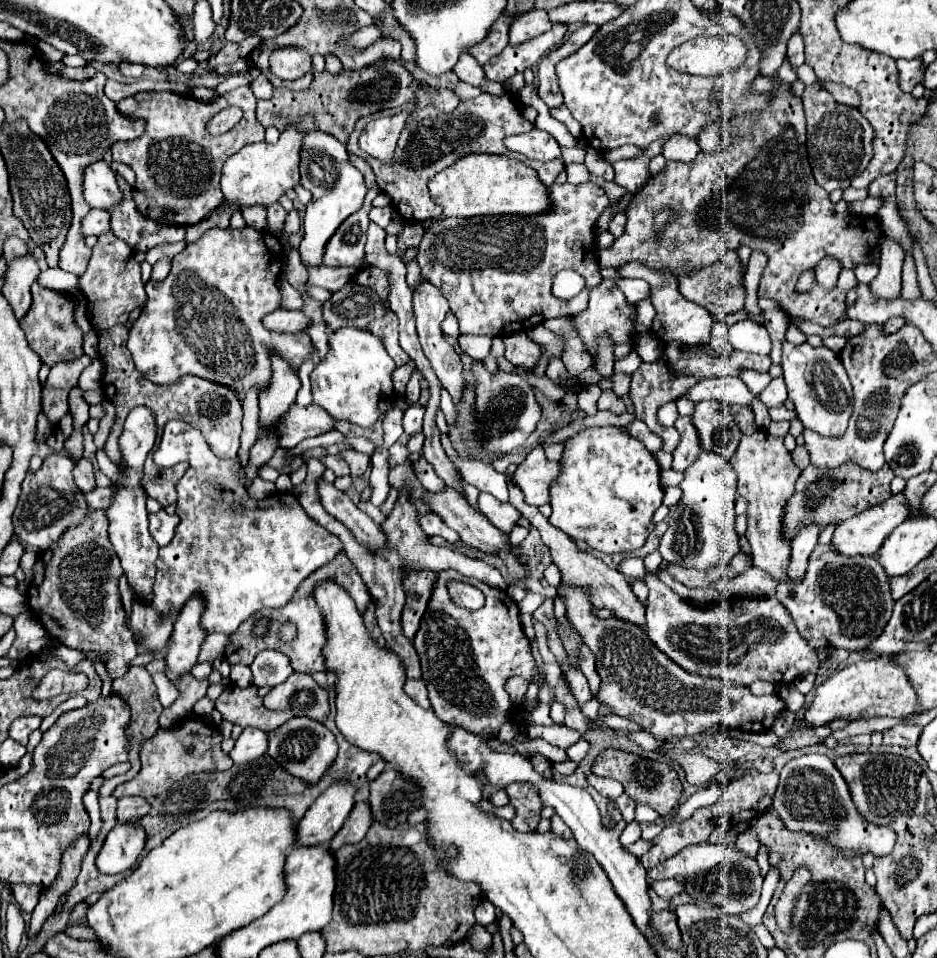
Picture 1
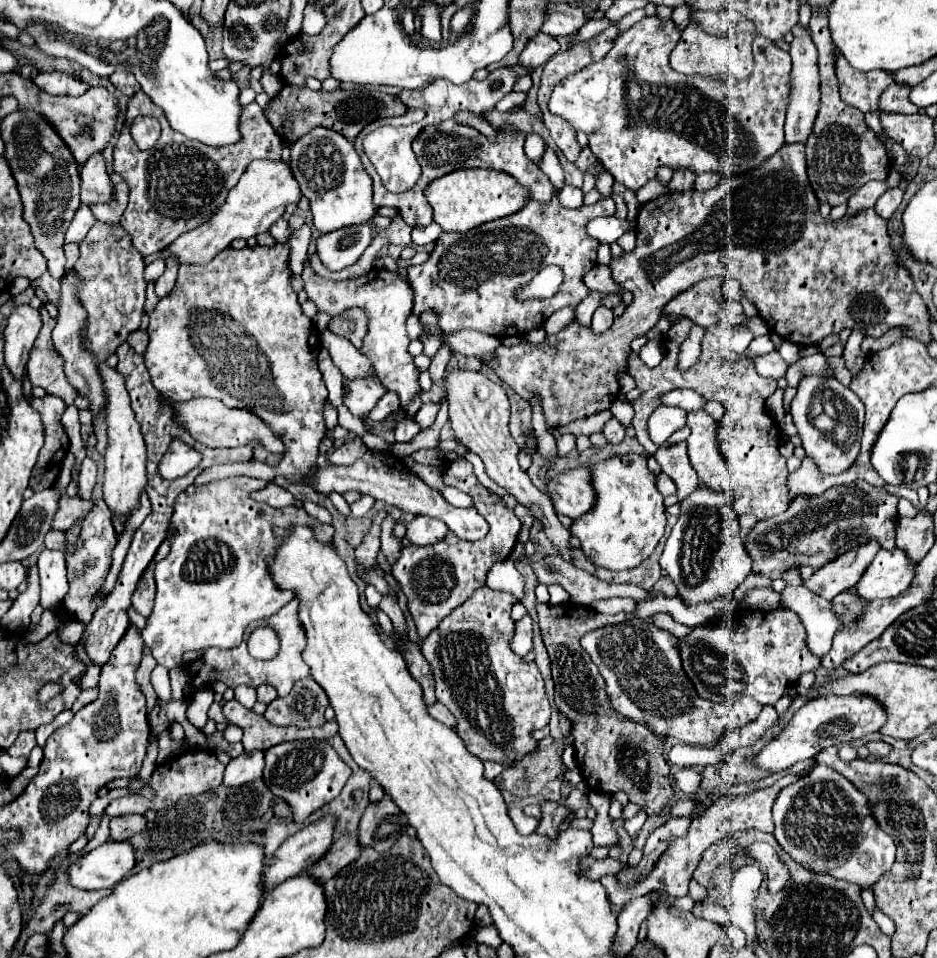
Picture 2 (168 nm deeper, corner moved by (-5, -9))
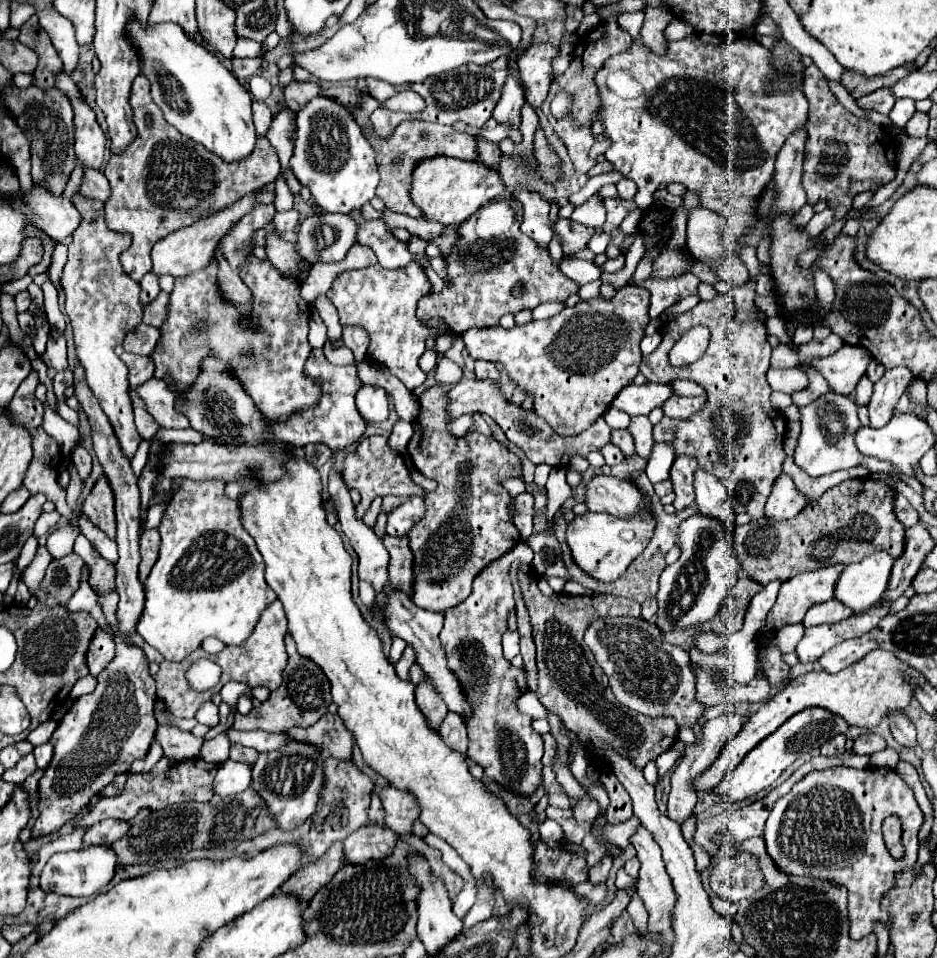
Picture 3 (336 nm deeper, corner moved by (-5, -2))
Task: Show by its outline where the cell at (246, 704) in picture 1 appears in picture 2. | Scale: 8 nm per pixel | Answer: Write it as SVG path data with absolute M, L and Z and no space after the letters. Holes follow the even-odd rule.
M235 699L225 703L223 715L229 723L245 731L243 735L245 751L253 751L253 749L265 751L277 743L293 741L293 739L329 739L331 735L337 733L337 723L325 723L323 727L307 727L307 729L299 729L295 725L275 727L263 715L257 715L255 711L245 709Z

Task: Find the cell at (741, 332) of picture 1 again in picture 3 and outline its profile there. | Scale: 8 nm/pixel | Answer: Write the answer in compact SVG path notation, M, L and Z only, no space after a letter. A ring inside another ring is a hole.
M769 368L767 372L767 382L773 390L785 392L785 394L793 394L793 392L801 392L809 386L807 376L797 370L797 368L789 368L789 370L779 370L779 368Z

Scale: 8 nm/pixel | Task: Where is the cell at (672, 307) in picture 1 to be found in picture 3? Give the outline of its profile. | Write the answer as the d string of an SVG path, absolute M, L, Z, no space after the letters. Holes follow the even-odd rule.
M703 326L691 328L687 334L681 336L681 340L673 346L669 358L673 366L687 366L701 358L709 342L709 330Z

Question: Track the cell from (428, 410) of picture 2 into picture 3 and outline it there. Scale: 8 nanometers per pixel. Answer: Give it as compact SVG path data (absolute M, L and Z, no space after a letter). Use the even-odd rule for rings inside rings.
M461 380L449 390L449 398L451 398L449 412L453 418L459 418L461 414L467 414L467 412L481 412L481 414L491 416L503 428L505 436L515 446L519 446L533 464L549 464L553 468L567 468L571 456L587 456L589 452L601 450L605 444L609 444L611 432L613 432L613 428L601 416L585 432L571 438L563 438L555 434L555 430L543 418L539 418L533 410L525 410L505 400L501 392L501 384L487 382L487 380Z

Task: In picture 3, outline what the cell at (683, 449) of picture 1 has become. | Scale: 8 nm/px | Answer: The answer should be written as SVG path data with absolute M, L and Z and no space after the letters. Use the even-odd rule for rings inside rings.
M677 456L671 468L671 484L675 492L675 510L681 512L683 508L691 506L695 502L695 490L693 490L693 472L697 468L697 462L689 456Z

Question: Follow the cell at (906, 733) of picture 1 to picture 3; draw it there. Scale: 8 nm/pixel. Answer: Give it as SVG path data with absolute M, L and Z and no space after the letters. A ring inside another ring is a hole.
M871 732L861 734L853 744L855 754L873 754L873 752L879 752L883 748L887 748L885 740L881 736L877 736L877 734L871 734Z

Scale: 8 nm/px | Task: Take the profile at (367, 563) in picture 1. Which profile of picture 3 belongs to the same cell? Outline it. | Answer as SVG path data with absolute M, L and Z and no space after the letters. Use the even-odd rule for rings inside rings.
M427 678L417 686L415 698L417 698L417 706L419 706L421 714L425 716L429 728L439 732L439 722L443 722L443 718L447 716L447 706L435 694L435 690L433 690L433 686L431 686L431 682Z

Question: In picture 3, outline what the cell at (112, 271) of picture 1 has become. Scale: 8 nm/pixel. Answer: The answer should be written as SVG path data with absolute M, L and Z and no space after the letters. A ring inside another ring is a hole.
M79 192L73 194L71 202L81 214L81 224L71 234L73 242L69 244L69 258L63 268L63 292L67 296L65 312L73 326L75 348L79 362L85 368L87 384L107 414L123 452L133 458L141 438L133 424L127 366L115 354L115 348L123 344L125 334L141 324L143 316L143 306L139 302L141 286L125 274L119 262L119 254L131 244L131 238L107 228L103 202L83 198Z

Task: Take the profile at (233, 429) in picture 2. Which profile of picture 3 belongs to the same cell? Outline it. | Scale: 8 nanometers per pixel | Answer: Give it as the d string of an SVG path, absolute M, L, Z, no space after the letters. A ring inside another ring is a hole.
M147 380L137 388L137 394L161 428L189 428L187 416L175 410L175 400L179 398L177 392L167 390L167 384L163 380Z

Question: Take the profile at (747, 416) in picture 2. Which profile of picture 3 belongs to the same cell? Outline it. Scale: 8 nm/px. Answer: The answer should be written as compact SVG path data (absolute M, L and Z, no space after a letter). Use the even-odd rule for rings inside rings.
M725 294L709 302L699 302L675 320L665 322L661 334L663 342L655 354L643 356L641 374L650 382L662 384L675 378L693 380L707 390L707 402L705 408L689 420L665 416L653 428L655 442L673 444L675 456L687 454L695 458L701 470L715 474L715 478L727 486L735 512L747 512L753 518L761 518L771 488L781 474L781 464L785 460L781 444L787 430L783 414L771 406L771 386L765 378L771 358L765 326L761 322L739 324L735 320L733 296ZM693 326L707 326L711 330L709 346L691 366L675 368L669 364L669 350Z

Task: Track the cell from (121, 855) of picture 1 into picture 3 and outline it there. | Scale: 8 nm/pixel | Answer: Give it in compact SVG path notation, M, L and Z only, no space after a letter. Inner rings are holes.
M87 846L75 852L55 854L49 858L49 862L45 864L41 872L39 888L45 892L55 892L63 896L85 896L87 898L111 882L115 874L115 864L117 864L117 856L105 846Z

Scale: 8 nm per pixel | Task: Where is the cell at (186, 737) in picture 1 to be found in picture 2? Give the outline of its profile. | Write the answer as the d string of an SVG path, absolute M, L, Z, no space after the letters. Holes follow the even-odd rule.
M195 749L191 753L185 753L187 757L183 761L175 761L175 757L171 757L169 761L157 765L157 769L153 771L153 777L151 777L151 787L155 789L155 795L153 799L145 799L145 797L131 797L131 799L113 799L105 813L109 817L117 817L117 815L125 815L125 813L145 813L149 809L165 809L169 805L173 805L179 797L183 795L199 795L199 793L205 793L209 789L215 789L223 783L223 773L225 773L225 765L219 763L219 759L211 753L211 751L205 751L205 749Z

